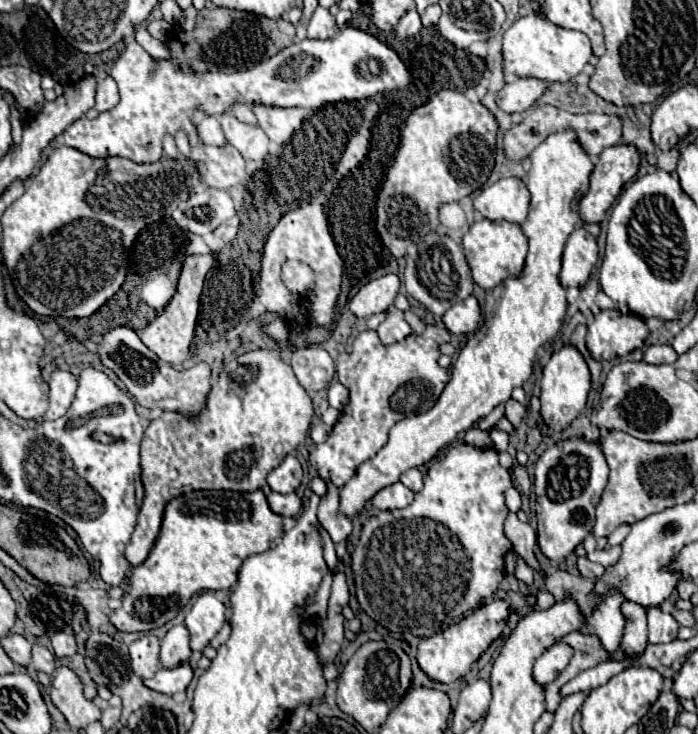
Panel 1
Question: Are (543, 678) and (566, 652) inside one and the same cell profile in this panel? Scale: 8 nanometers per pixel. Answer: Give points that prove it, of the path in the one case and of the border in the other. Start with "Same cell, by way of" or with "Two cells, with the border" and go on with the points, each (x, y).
Same cell, by way of (553, 662)

